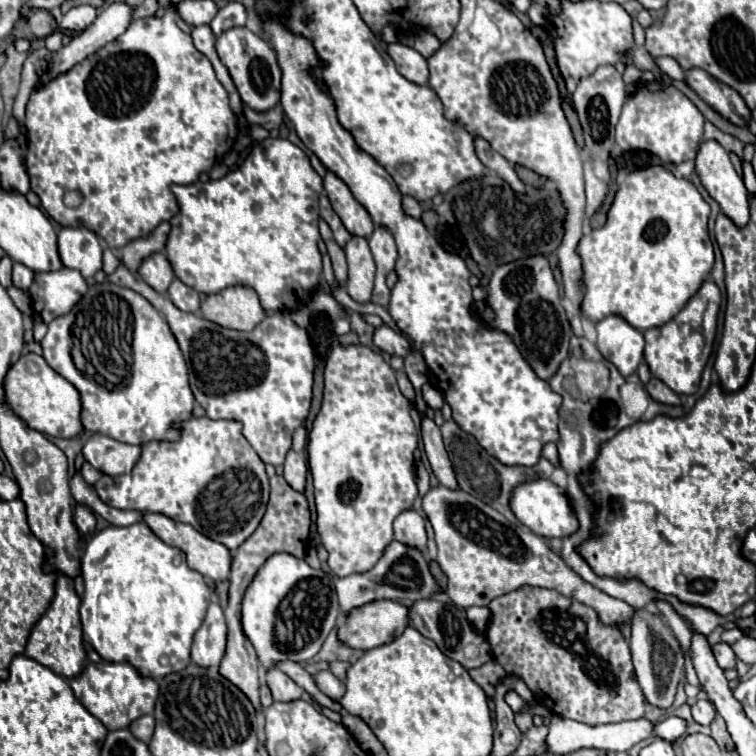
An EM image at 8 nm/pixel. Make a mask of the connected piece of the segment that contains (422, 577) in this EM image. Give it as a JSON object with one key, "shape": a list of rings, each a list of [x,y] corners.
{"shape":[[[392,541],[390,547],[386,549],[386,555],[368,573],[356,573],[354,577],[336,579],[336,591],[338,591],[340,609],[344,615],[348,615],[352,609],[358,609],[360,605],[368,605],[368,601],[392,599],[392,601],[408,603],[408,601],[426,599],[438,591],[438,583],[430,575],[428,563],[418,549]]]}

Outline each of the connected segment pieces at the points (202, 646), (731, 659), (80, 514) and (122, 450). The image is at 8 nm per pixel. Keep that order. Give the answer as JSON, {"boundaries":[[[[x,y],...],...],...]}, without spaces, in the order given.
{"boundaries":[[[[212,601],[202,627],[194,635],[192,661],[200,667],[220,665],[226,651],[226,621],[222,607]]],[[[720,641],[720,643],[712,645],[712,651],[714,651],[714,657],[716,657],[716,661],[718,661],[718,665],[722,669],[736,667],[736,655],[734,655],[734,651],[732,651],[732,647],[728,643]]],[[[78,505],[76,515],[74,515],[74,523],[76,523],[76,527],[78,527],[78,531],[80,531],[82,535],[92,533],[94,527],[96,527],[96,519],[94,519],[92,511],[90,511],[86,505]]],[[[94,433],[84,443],[82,455],[92,467],[96,467],[106,475],[122,475],[122,473],[130,473],[136,461],[140,459],[140,447],[120,443],[112,437]]]]}

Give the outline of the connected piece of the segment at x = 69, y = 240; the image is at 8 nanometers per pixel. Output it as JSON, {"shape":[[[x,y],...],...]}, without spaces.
{"shape":[[[64,227],[58,233],[58,251],[64,267],[80,271],[86,279],[102,269],[102,245],[90,229]]]}

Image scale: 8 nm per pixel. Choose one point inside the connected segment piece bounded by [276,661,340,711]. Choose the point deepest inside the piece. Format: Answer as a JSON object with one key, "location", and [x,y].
{"location":[297,673]}

